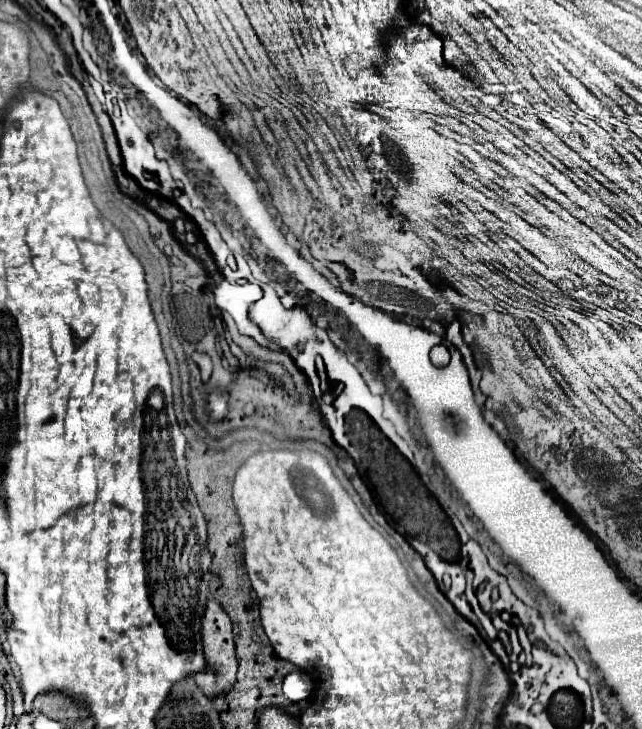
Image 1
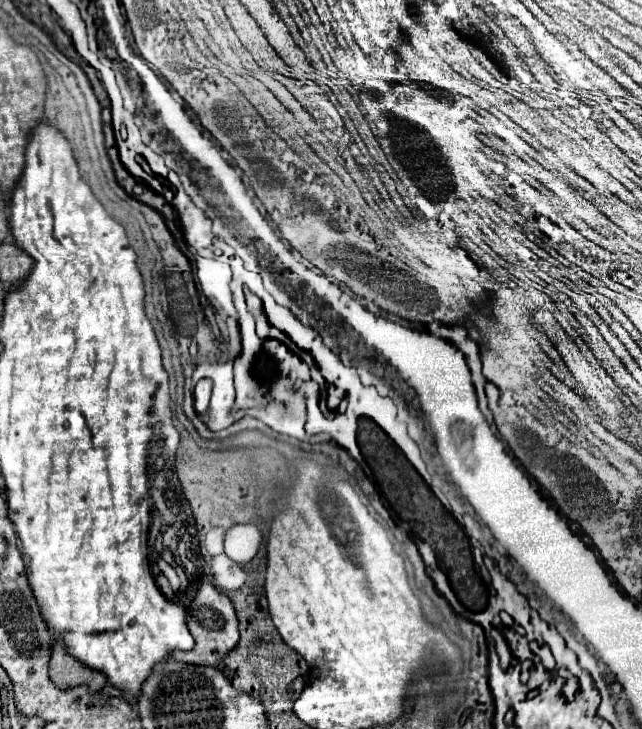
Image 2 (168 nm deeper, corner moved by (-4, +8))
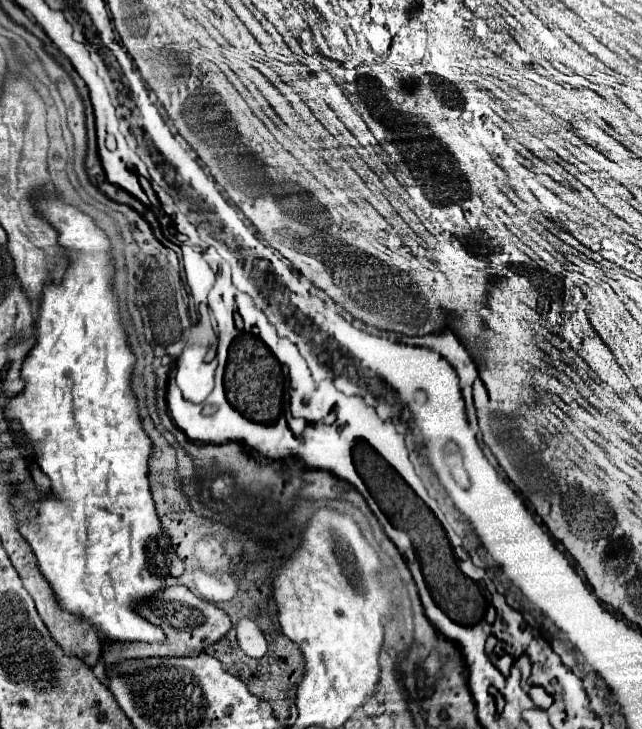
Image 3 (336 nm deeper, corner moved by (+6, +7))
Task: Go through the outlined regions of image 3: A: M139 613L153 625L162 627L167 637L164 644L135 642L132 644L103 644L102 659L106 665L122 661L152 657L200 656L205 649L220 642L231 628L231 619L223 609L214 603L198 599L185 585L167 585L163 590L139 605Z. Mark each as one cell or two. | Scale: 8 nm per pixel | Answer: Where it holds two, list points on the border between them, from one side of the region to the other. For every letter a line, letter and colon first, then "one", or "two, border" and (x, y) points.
A: one

